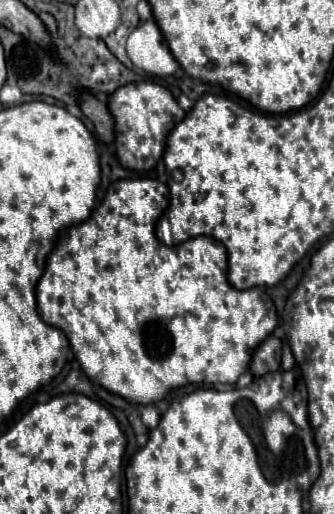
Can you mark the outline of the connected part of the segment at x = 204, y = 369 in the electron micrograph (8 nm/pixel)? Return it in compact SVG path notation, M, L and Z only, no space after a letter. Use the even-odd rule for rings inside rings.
M151 178L113 182L107 188L105 200L91 212L91 216L85 222L59 230L55 248L47 256L45 272L39 278L37 288L35 288L37 310L39 310L41 318L47 324L57 326L59 330L63 330L67 334L67 338L71 342L71 348L73 348L73 354L81 362L83 372L95 384L99 384L99 386L107 388L109 392L119 394L125 400L135 402L135 404L159 402L171 388L185 386L185 384L197 384L197 382L233 384L233 382L237 382L239 374L247 372L247 366L249 366L249 360L251 360L251 350L255 350L255 346L259 346L259 342L263 342L263 338L267 338L277 324L275 306L263 290L259 290L259 288L235 290L233 286L229 286L227 276L225 276L225 272L227 272L227 252L225 252L225 246L219 240L211 238L211 236L195 236L195 238L189 238L189 240L185 240L177 246L165 246L161 240L157 240L157 236L155 236L155 206L165 206L163 194L169 194L169 188L163 182L151 180Z

